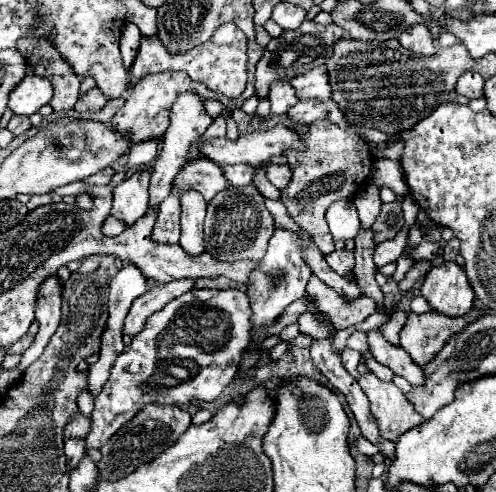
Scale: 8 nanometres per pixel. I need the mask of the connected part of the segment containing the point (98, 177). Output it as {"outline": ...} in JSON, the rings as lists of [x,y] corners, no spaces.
{"outline":[[[108,167],[88,178],[84,178],[83,181],[88,185],[107,185],[110,183],[114,171],[112,168]]]}

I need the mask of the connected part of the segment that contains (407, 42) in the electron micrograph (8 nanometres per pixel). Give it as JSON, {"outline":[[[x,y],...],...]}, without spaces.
{"outline":[[[416,26],[416,28],[410,28],[408,32],[404,32],[400,36],[400,44],[416,54],[436,54],[438,52],[438,44],[434,42],[430,30],[422,28],[422,26]]]}

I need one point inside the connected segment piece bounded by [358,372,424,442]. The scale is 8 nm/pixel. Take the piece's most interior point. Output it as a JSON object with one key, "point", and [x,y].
{"point":[394,415]}

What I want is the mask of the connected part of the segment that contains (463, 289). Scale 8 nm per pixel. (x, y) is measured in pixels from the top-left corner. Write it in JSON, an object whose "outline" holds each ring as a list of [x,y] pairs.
{"outline":[[[456,262],[434,266],[420,288],[420,294],[432,308],[446,316],[462,316],[474,304],[474,292],[464,270]]]}

